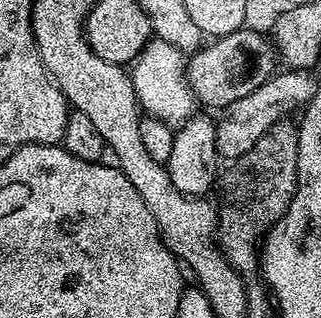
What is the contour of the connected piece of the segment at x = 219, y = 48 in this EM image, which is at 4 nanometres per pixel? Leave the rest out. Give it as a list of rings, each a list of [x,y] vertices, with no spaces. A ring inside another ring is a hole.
[[[244,29],[220,35],[214,41],[200,46],[186,60],[187,78],[196,100],[202,106],[204,103],[207,107],[215,107],[214,109],[230,109],[233,101],[253,93],[253,89],[257,89],[276,74],[275,63],[277,64],[277,52],[270,38],[264,32],[262,35],[259,31]]]

